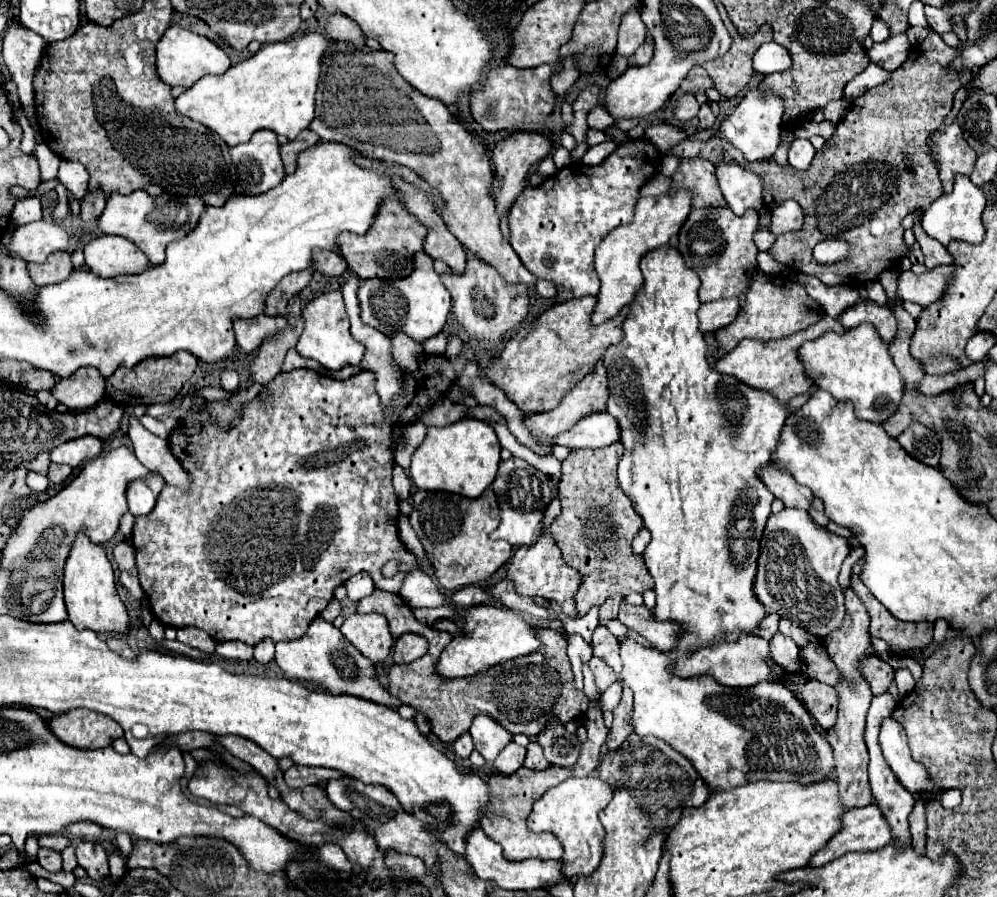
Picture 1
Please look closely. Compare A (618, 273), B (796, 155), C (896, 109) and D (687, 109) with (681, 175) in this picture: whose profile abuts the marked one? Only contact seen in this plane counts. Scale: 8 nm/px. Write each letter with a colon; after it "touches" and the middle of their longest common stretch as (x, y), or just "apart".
A: touches (685, 188)
B: apart
C: touches (699, 157)
D: apart

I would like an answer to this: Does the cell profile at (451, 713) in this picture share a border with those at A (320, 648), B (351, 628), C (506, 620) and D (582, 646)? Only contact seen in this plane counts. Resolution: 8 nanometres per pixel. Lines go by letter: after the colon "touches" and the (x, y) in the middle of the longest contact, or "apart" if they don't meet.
A: touches (395, 697)
B: touches (381, 615)
C: touches (490, 667)
D: touches (570, 665)

